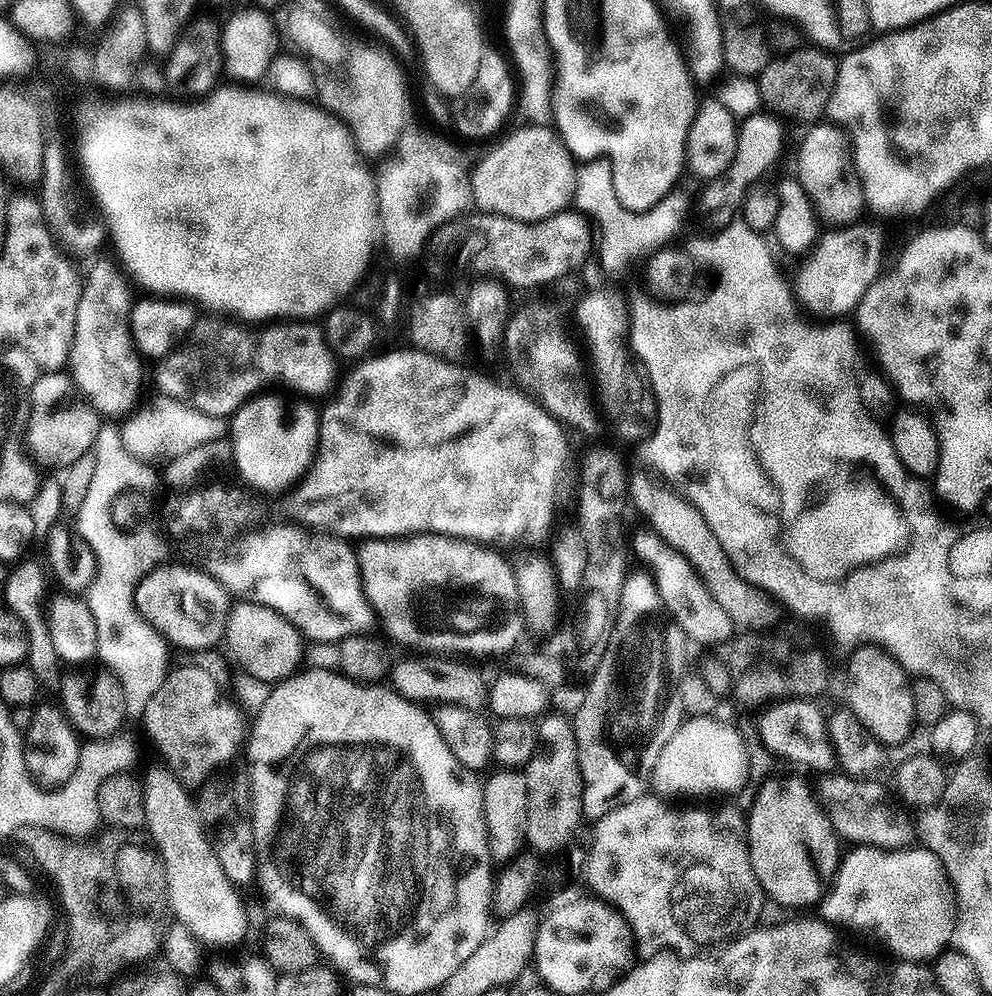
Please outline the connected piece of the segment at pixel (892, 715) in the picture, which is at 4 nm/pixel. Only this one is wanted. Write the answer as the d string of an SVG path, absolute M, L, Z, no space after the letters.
M874 644L863 645L851 653L848 660L848 700L846 707L885 746L900 744L916 724L914 698L909 673L885 648Z

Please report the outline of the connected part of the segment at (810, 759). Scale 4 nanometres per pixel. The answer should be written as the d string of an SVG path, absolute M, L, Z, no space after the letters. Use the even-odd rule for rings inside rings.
M781 699L775 701L760 716L758 740L773 756L806 766L826 774L835 769L835 756L828 740L825 713L811 699Z

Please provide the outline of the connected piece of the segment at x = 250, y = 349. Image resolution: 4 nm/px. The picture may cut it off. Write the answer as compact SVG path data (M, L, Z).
M212 318L216 320L197 319L196 325L192 331L188 333L186 339L179 346L172 349L167 356L163 357L160 369L156 372L156 384L164 391L163 395L169 400L183 400L197 408L202 414L210 414L211 416L231 417L232 413L236 412L247 400L254 396L261 395L271 384L286 384L290 388L294 388L295 393L308 394L310 392L314 396L320 396L323 392L331 393L334 385L337 383L338 375L336 376L337 357L334 355L332 348L328 345L327 338L324 336L323 327L319 323L313 322L308 318L284 318L279 322L268 322L263 326L253 326L248 322L241 322L236 318Z

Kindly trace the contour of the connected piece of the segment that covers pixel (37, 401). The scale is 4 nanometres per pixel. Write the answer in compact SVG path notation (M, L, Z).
M67 371L51 372L34 382L28 434L31 451L41 465L53 464L59 470L64 470L76 464L80 458L95 449L101 423L100 413L76 387Z

